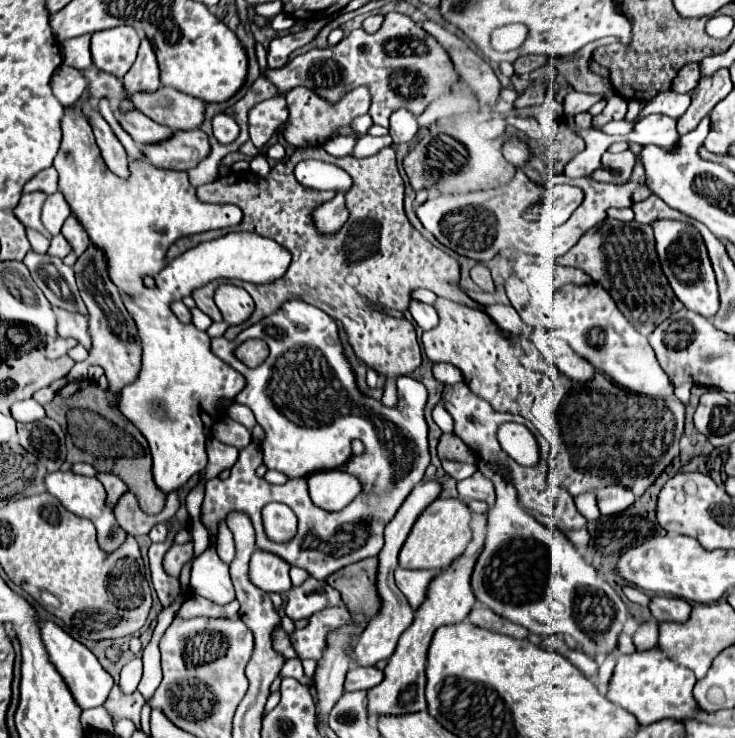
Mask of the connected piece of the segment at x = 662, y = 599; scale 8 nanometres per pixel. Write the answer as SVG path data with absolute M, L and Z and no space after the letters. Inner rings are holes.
M652 595L652 599L650 599L650 611L652 611L652 617L658 623L664 623L664 621L684 623L684 621L690 619L692 605L688 601L684 601L684 599L678 599L678 597Z

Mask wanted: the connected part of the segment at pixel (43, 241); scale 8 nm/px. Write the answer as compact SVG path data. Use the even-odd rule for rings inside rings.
M28 229L26 233L28 233L28 241L30 241L34 253L46 253L48 251L48 237L44 237L44 235L40 235L38 231L32 231L32 229Z

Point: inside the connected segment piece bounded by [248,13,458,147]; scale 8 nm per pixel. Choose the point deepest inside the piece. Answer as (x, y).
(421, 68)

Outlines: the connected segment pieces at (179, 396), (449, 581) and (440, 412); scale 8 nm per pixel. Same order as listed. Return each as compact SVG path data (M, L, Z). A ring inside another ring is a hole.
M226 233L222 237L216 237L212 241L198 243L196 247L184 251L180 257L172 259L156 277L156 287L146 289L142 295L134 299L124 299L124 305L132 319L136 321L136 327L140 331L140 341L144 347L144 363L140 369L140 377L136 383L124 387L120 395L120 411L136 425L140 427L142 435L148 439L150 453L154 459L154 483L158 489L168 495L172 491L178 491L188 483L188 479L194 473L200 473L208 459L206 459L206 439L210 437L212 427L212 415L220 415L218 401L220 399L234 399L244 389L244 377L222 363L216 355L210 353L210 337L206 331L198 331L194 325L180 323L172 311L168 311L168 305L172 301L178 301L186 295L190 295L196 287L202 287L214 279L242 279L248 283L270 283L284 275L288 269L290 255L284 247L280 247L276 241L270 241L266 237L258 237L256 233Z
M480 551L474 555L460 555L448 569L440 571L436 575L436 579L432 579L432 583L428 585L428 593L426 593L424 603L416 609L414 623L402 633L398 647L396 647L394 655L390 657L390 665L384 669L382 683L368 689L370 715L388 715L388 713L398 715L398 713L412 713L412 711L426 709L424 669L426 669L428 645L430 645L438 627L456 625L468 617L468 613L476 601L472 587L470 587L470 579L472 579L472 571L478 561L478 555L480 555Z
M436 405L434 411L432 411L432 417L436 421L436 425L444 431L444 433L452 433L454 431L454 421L450 417L450 413L442 407L442 405Z

